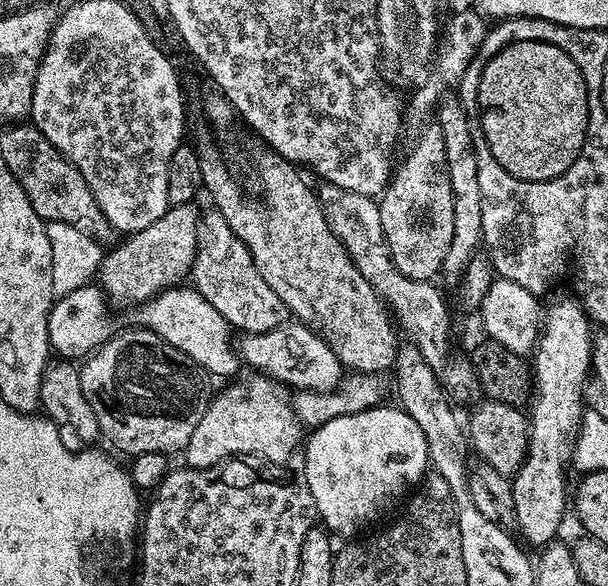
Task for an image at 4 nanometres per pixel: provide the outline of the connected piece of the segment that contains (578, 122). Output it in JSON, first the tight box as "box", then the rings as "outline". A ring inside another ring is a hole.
{"box":[478,41,589,182],"outline":[[[517,41],[489,60],[478,88],[479,125],[496,162],[524,182],[546,182],[558,178],[577,159],[586,136],[589,83],[571,56],[549,43]]]}

